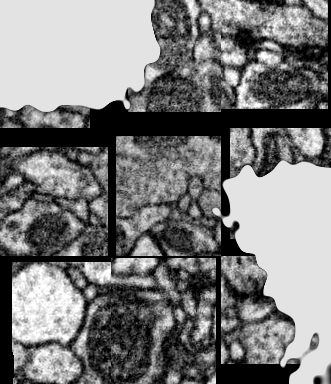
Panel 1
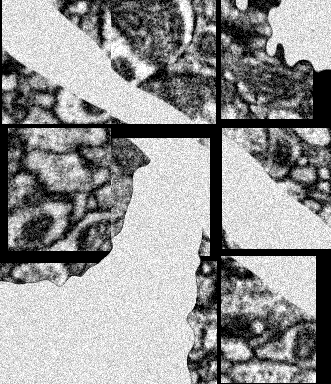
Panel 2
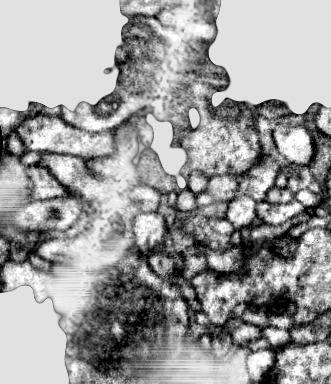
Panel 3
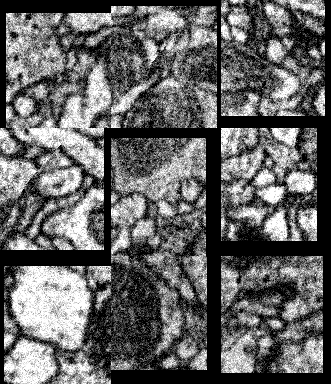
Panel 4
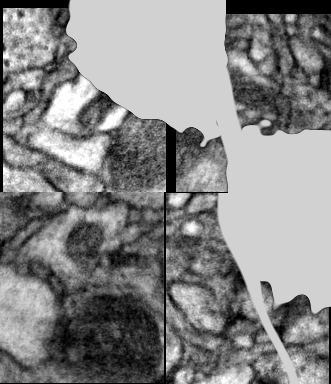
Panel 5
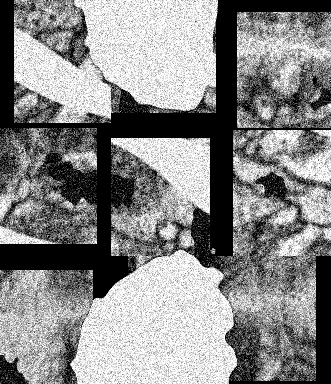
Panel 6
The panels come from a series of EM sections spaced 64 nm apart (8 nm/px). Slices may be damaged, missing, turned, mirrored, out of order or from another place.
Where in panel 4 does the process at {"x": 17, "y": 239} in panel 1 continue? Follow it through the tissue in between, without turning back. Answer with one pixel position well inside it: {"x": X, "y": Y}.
{"x": 62, "y": 183}

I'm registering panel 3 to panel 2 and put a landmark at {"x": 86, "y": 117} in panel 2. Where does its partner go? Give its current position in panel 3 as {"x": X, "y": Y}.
{"x": 95, "y": 118}

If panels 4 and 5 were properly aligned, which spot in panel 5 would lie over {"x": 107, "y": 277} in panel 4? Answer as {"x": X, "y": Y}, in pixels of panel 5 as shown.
{"x": 74, "y": 283}

